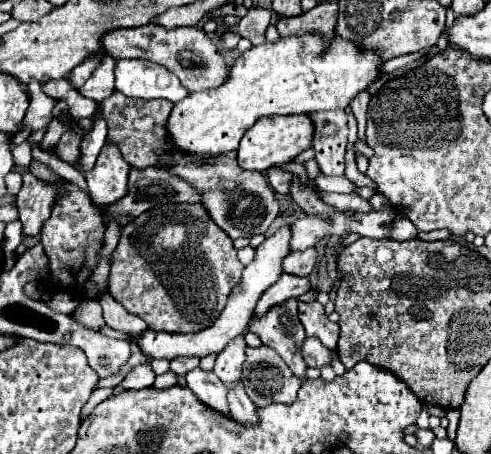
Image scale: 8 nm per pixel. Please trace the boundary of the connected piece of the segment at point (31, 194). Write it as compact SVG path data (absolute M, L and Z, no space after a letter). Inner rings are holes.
M30 172L24 174L24 186L16 196L16 208L20 212L22 234L24 236L38 236L42 222L50 216L54 200L58 198L60 188L54 184L46 184L34 178Z

